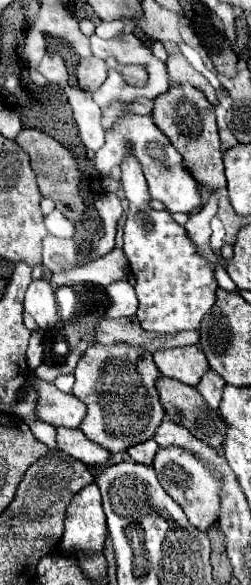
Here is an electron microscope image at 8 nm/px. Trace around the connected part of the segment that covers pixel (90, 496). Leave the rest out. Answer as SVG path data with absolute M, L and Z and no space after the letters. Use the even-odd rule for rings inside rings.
M87 486L73 496L67 508L65 532L61 538L61 548L65 554L103 552L107 536L105 514L101 508L101 494L97 486Z

